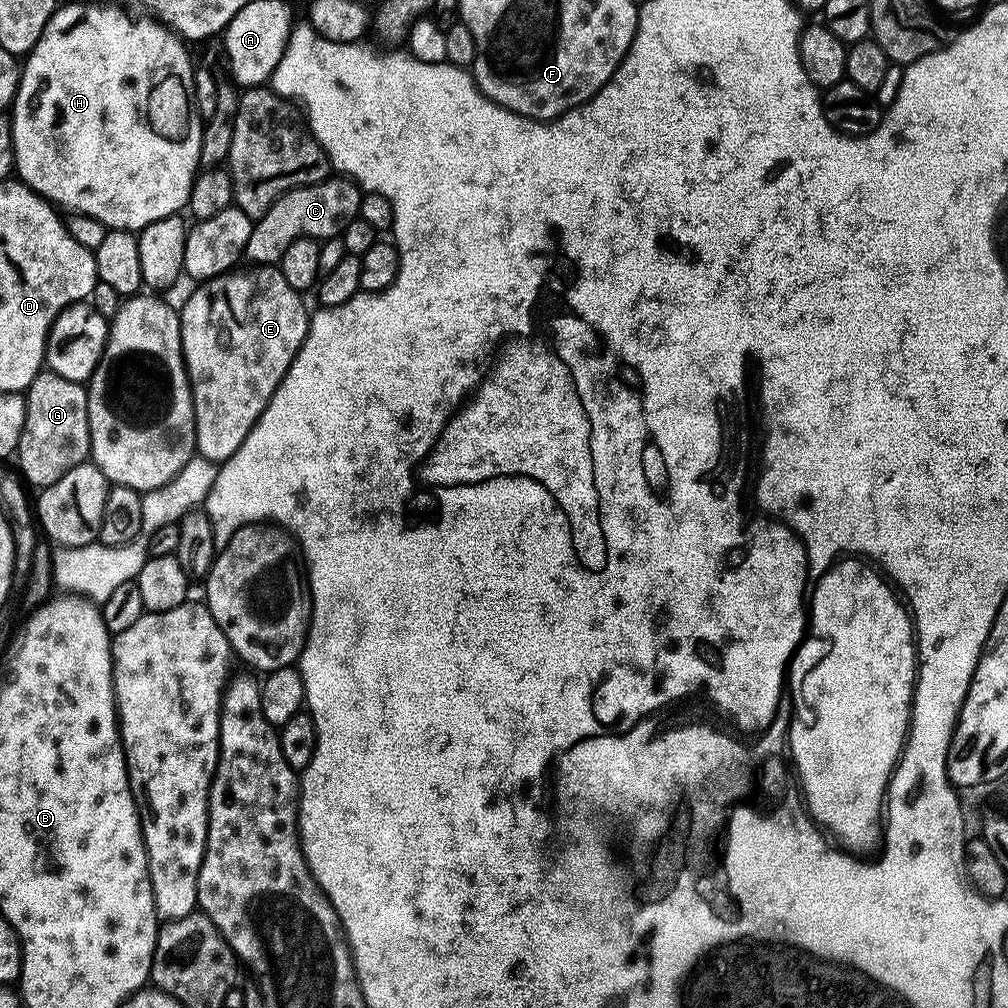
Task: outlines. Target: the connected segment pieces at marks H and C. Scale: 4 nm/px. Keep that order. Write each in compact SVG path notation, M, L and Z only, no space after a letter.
M68 4L65 8L64 5L57 7L50 22L46 22L46 30L42 30L42 38L38 38L38 42L23 61L16 99L10 105L15 175L53 205L61 209L69 208L67 211L72 214L93 216L95 220L108 225L109 229L139 230L167 216L177 215L187 205L192 182L200 168L200 143L204 129L201 117L194 111L194 101L190 95L194 63L192 64L187 50L184 49L185 41L171 28L152 20L132 21L122 9L103 8L100 4Z
M329 178L317 184L307 184L301 188L292 188L279 196L262 214L260 220L252 225L250 242L246 242L243 259L252 266L279 265L286 246L298 238L308 236L312 240L325 241L339 237L344 227L360 215L362 189L359 184L347 178Z

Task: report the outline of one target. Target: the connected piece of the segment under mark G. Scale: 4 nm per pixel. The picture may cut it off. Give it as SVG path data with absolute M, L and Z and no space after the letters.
M41 370L26 389L24 429L20 435L18 472L29 485L49 488L62 474L85 463L90 456L88 390L81 381L62 378L51 370Z

